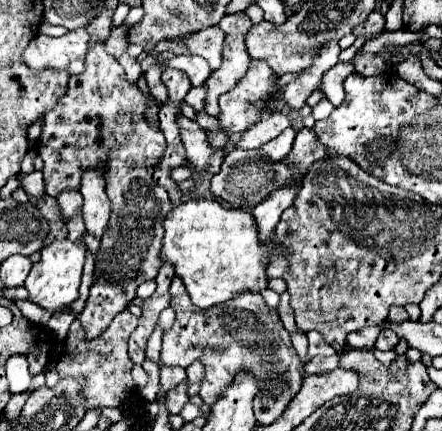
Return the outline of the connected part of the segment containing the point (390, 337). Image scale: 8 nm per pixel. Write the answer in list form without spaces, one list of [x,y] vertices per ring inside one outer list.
[[[383,329],[383,331],[379,333],[379,339],[377,339],[377,343],[375,343],[375,349],[379,349],[379,351],[391,351],[393,345],[397,345],[397,341],[399,341],[399,339],[395,337],[395,333]]]

